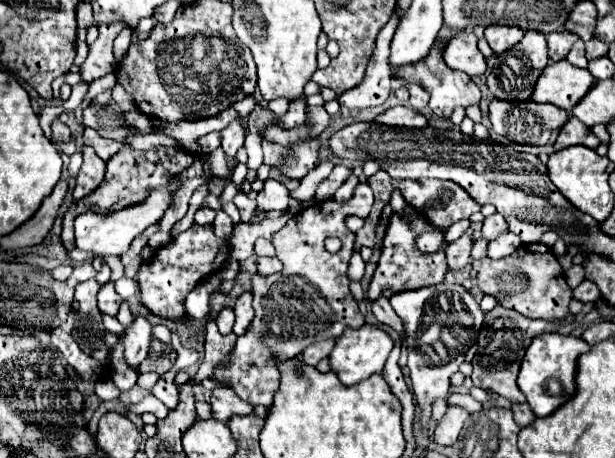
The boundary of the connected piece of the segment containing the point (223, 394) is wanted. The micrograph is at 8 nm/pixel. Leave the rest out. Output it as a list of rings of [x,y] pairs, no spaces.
[[[232,388],[212,390],[210,408],[212,408],[212,418],[216,418],[220,422],[228,422],[236,414],[250,416],[254,412],[254,408],[250,404],[246,404],[244,400],[240,400]]]

